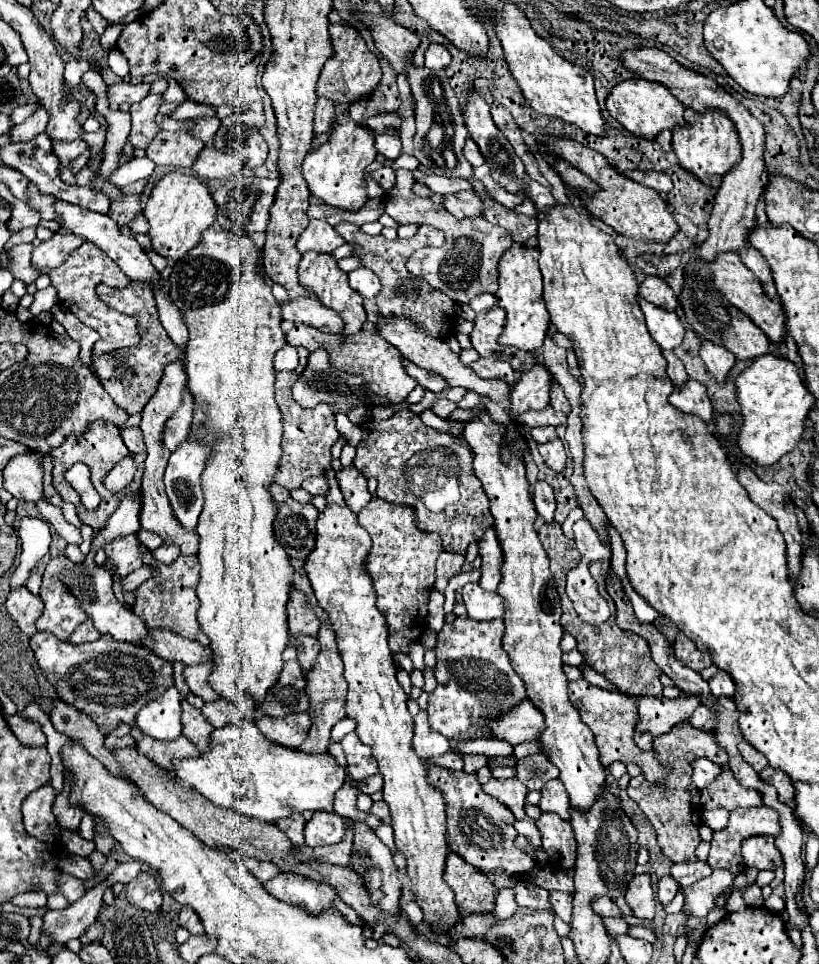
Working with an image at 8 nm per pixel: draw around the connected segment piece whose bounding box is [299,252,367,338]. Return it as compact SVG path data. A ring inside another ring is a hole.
M305 252L301 262L299 262L299 284L307 290L311 290L311 294L327 308L331 308L333 312L337 312L343 318L343 330L341 336L351 336L355 332L361 330L367 314L363 310L363 298L359 294L355 294L355 290L349 286L347 282L347 274L341 272L337 268L337 260L333 256L323 256L323 254L315 254L315 252Z

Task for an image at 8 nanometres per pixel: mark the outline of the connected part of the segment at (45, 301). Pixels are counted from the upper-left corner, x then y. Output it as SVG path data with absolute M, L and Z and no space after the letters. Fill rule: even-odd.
M45 288L45 290L37 290L35 292L35 300L33 300L33 304L29 306L29 312L33 314L33 316L39 316L41 312L49 312L53 306L57 304L57 300L55 300L55 288Z

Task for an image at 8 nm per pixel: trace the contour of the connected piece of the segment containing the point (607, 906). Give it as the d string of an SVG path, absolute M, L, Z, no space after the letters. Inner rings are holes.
M607 898L591 900L591 908L593 908L595 912L599 912L601 916L619 916L619 914L621 914L619 908L617 908L611 900L607 900Z

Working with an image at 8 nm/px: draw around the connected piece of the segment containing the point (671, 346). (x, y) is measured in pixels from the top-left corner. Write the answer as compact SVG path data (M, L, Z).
M639 298L641 310L645 314L645 322L651 338L661 346L661 350L675 350L685 336L685 328L675 312L663 312L663 308L655 308L651 302Z

